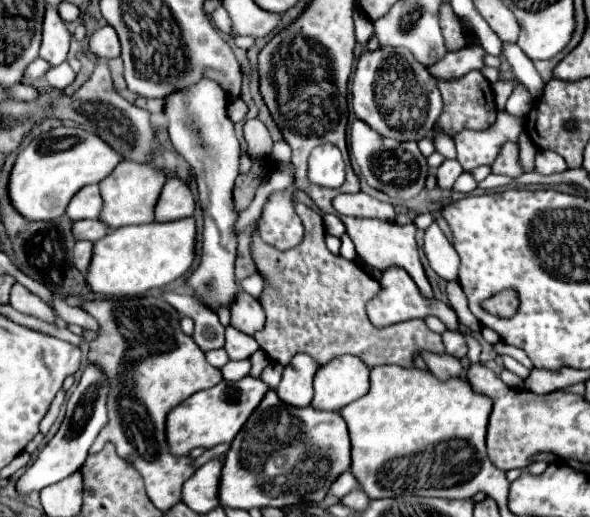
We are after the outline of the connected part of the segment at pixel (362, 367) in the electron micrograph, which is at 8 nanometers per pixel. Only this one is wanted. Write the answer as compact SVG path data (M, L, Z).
M338 356L324 364L314 378L314 400L316 410L342 410L346 404L362 398L370 390L370 368L356 356Z

